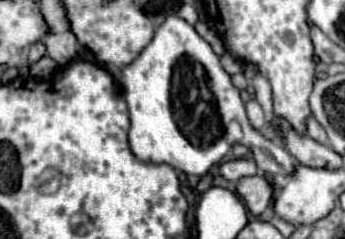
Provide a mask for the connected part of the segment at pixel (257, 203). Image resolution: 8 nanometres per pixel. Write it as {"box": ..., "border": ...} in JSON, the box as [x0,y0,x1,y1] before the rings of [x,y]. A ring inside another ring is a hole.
{"box":[237,175,277,215],"border":[[[263,175],[243,177],[241,181],[237,181],[237,195],[247,203],[247,209],[253,215],[261,215],[267,209],[275,191],[277,191],[277,185],[265,179]]]}

